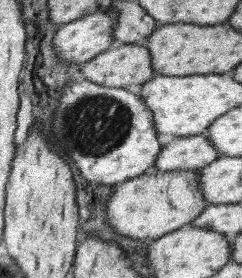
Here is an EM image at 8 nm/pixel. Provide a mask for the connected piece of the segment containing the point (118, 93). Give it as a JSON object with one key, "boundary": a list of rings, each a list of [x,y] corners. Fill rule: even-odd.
{"boundary":[[[71,80],[63,85],[57,108],[53,112],[49,140],[52,144],[57,144],[57,149],[67,157],[67,161],[73,159],[85,181],[96,185],[115,186],[128,179],[141,176],[155,166],[154,162],[161,148],[157,141],[152,112],[140,96],[124,88],[108,88],[89,81]]]}

